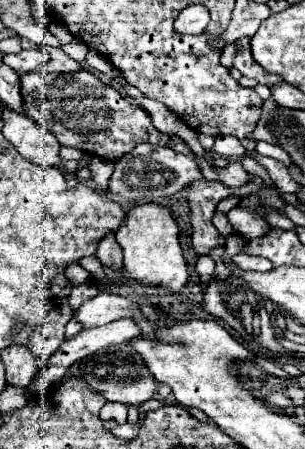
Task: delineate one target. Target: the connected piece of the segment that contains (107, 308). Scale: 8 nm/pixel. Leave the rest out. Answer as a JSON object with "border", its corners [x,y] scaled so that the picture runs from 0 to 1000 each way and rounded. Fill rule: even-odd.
{"border":[[[328,650],[315,664],[282,668],[256,690],[243,690],[243,713],[262,717],[269,731],[341,726],[341,722],[407,708],[407,704],[420,704],[459,722],[472,753],[498,753],[505,739],[525,731],[518,722],[479,717],[466,708],[446,673],[433,673],[420,659],[393,659],[393,655]]]}

